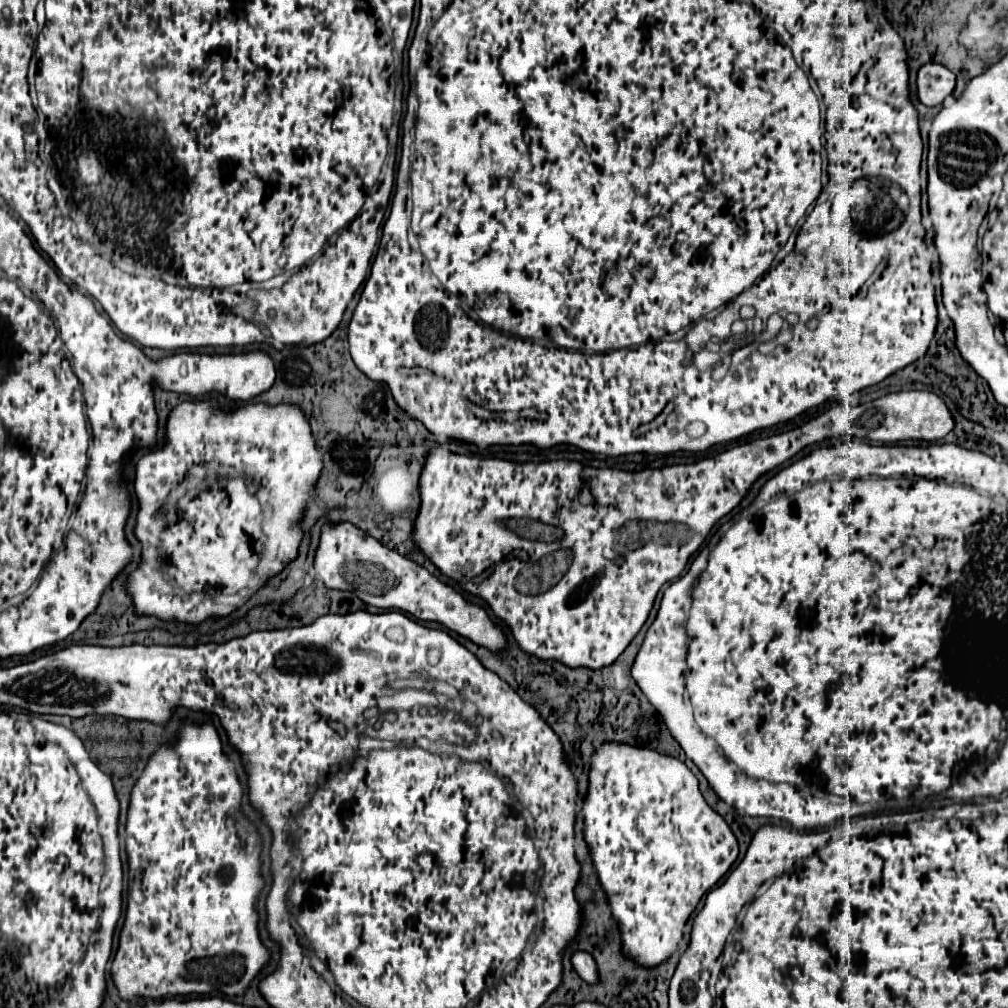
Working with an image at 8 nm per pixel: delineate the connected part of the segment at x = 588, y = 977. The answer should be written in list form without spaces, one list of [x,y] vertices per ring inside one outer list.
[[[575,953],[573,955],[573,967],[575,967],[575,971],[579,973],[579,977],[585,981],[585,983],[593,983],[593,985],[597,985],[599,983],[599,971],[597,971],[597,963],[595,963],[595,959],[589,955],[589,953]]]

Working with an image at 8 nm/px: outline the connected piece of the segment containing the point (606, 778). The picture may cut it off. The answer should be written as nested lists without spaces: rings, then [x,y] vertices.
[[[617,743],[613,747],[601,747],[601,751],[597,751],[597,759],[593,759],[593,767],[591,767],[591,773],[589,773],[589,793],[583,801],[583,813],[585,813],[585,841],[591,847],[591,859],[595,863],[597,873],[599,873],[599,881],[601,881],[605,893],[609,895],[611,911],[613,911],[615,919],[621,923],[621,939],[623,939],[623,945],[625,945],[625,953],[639,965],[645,965],[645,967],[659,965],[661,961],[665,961],[677,949],[677,945],[683,937],[683,927],[685,927],[689,915],[693,913],[693,909],[697,907],[699,899],[735,863],[735,859],[739,855],[737,839],[733,837],[733,833],[731,833],[729,825],[723,821],[723,817],[719,813],[715,813],[705,803],[705,799],[699,791],[697,777],[679,759],[657,755],[657,751],[639,749],[639,747],[617,747]]]

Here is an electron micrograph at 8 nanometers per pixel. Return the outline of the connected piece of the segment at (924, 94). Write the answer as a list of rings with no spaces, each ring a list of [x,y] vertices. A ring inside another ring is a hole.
[[[925,65],[917,75],[917,97],[923,105],[935,107],[941,105],[955,89],[955,73],[943,65]]]

